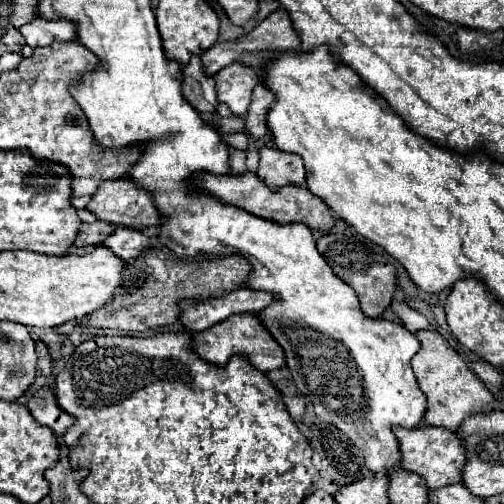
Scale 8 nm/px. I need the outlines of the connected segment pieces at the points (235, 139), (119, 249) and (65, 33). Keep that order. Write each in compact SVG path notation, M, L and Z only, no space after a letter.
M235 132L235 134L227 134L227 136L221 136L225 144L229 144L231 148L237 148L237 150L247 150L249 148L249 138L243 134L243 132Z
M115 228L115 232L103 240L103 246L115 252L117 258L123 258L125 262L137 258L141 252L149 248L151 238L145 236L141 230L133 228Z
M35 18L21 28L21 34L23 34L27 46L31 46L31 48L47 46L55 40L77 40L73 22L65 22L65 20L47 22L43 18Z

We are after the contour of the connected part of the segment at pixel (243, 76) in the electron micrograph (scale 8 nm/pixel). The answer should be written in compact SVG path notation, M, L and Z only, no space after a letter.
M229 64L215 74L217 100L227 104L233 114L245 114L251 102L253 86L257 84L257 74L253 68L243 64Z

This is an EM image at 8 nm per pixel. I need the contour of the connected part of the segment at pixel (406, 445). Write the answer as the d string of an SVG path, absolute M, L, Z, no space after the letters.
M393 426L393 432L397 434L395 438L399 442L401 468L419 474L425 480L427 488L433 490L459 482L465 464L465 448L455 432L447 428L431 428L431 426L417 426L417 428Z

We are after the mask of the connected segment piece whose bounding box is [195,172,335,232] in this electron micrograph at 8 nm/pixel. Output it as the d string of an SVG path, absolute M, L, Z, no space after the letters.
M247 172L243 176L215 176L215 174L203 174L195 180L197 186L211 192L215 198L223 198L225 204L239 206L255 216L261 216L265 220L273 220L277 224L305 224L311 230L329 232L335 226L333 212L327 210L327 204L319 198L315 198L305 186L283 186L283 188L269 188L265 186L255 174Z

